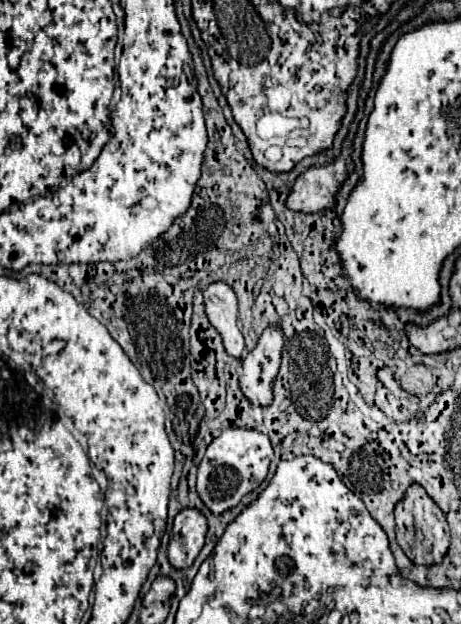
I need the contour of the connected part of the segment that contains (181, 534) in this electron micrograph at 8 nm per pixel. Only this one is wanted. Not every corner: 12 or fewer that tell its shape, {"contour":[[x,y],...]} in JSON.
{"contour":[[196,509],[174,519],[168,561],[188,569],[204,547],[206,519]]}

